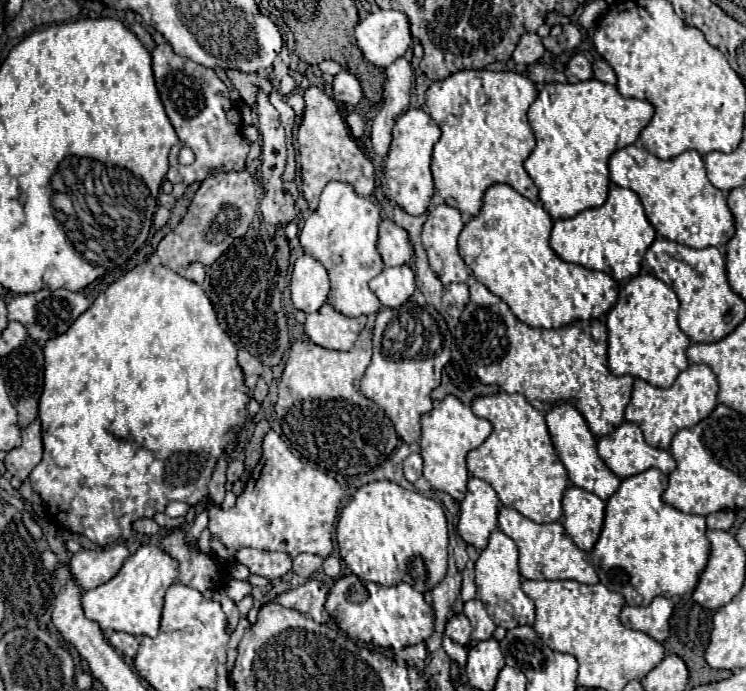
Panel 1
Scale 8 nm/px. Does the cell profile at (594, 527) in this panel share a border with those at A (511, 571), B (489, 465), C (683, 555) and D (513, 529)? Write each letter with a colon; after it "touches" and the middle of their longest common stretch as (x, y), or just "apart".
A: apart
B: touches (561, 502)
C: touches (601, 528)
D: touches (572, 539)

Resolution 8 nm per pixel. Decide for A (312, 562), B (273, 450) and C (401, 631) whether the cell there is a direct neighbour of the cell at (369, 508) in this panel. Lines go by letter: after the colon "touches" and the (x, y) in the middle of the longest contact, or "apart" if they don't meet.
A: apart
B: touches (336, 525)
C: touches (386, 585)

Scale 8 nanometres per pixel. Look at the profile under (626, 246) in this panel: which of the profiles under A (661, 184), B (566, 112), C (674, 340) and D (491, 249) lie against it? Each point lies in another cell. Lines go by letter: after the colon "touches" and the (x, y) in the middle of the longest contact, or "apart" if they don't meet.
A: touches (641, 204)
B: touches (587, 208)
C: touches (632, 277)
D: touches (577, 263)

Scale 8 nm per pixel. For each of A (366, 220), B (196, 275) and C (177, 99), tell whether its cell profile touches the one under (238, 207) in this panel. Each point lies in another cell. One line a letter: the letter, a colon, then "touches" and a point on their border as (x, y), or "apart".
A: apart
B: touches (193, 263)
C: touches (223, 171)

